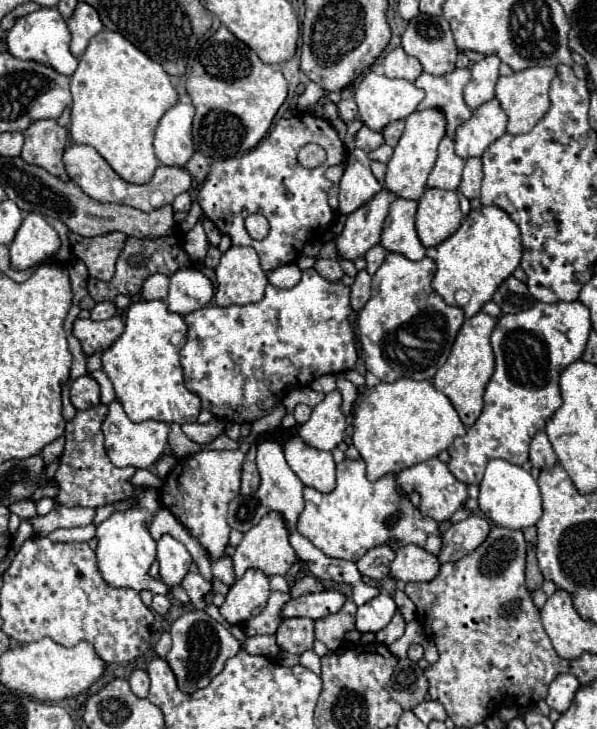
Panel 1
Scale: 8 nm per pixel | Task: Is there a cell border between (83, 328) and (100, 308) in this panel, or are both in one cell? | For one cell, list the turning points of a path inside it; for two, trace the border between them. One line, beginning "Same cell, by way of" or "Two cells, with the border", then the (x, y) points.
Two cells, with the border (90, 318), (93, 321), (102, 321), (107, 320), (109, 319), (109, 317), (112, 317), (113, 315), (120, 313)

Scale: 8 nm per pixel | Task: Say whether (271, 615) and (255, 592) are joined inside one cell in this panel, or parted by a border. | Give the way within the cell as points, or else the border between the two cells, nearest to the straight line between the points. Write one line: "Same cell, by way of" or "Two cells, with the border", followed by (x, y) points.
Two cells, with the border (242, 626), (249, 619), (253, 619), (253, 617), (256, 617), (263, 611), (272, 592)

